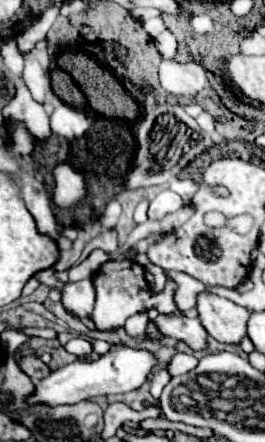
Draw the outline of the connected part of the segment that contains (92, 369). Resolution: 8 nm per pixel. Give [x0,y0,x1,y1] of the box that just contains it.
[26,344,156,406]

